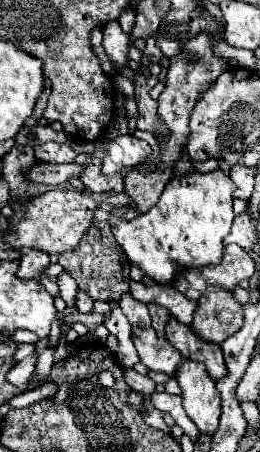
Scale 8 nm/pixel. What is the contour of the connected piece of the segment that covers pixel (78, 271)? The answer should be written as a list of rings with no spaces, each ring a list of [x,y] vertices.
[[[100,204],[94,212],[92,218],[92,226],[88,228],[88,232],[82,236],[82,240],[78,242],[78,246],[70,248],[68,252],[60,254],[60,264],[64,270],[70,272],[70,276],[78,282],[78,288],[84,292],[92,292],[89,294],[94,301],[120,300],[122,294],[128,292],[128,282],[130,282],[130,262],[126,258],[126,254],[122,252],[122,248],[118,246],[118,242],[112,236],[110,224],[108,224],[108,216],[112,214],[112,206],[110,204]]]

